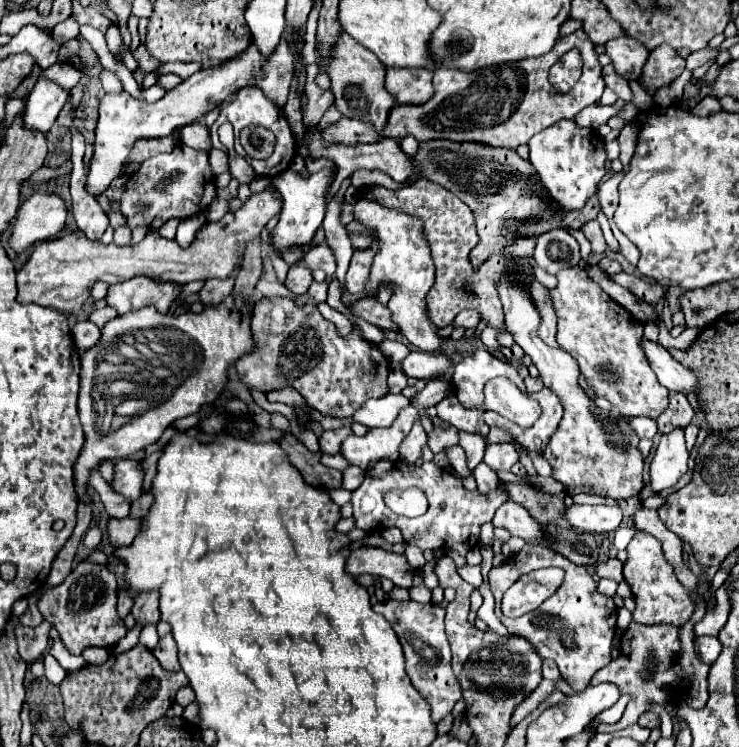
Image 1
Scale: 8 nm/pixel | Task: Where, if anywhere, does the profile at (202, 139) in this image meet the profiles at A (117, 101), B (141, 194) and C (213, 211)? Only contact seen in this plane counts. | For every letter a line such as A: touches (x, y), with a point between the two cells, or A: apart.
A: touches (190, 123)
B: touches (192, 148)
C: apart

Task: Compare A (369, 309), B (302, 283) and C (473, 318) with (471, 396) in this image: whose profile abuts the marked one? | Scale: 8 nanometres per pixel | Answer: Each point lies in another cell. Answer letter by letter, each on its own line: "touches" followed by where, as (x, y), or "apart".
A: apart
B: apart
C: apart

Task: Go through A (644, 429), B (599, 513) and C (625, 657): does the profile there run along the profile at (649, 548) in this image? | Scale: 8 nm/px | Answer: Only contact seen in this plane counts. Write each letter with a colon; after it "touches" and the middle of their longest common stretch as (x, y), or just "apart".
A: apart
B: apart
C: touches (655, 625)

